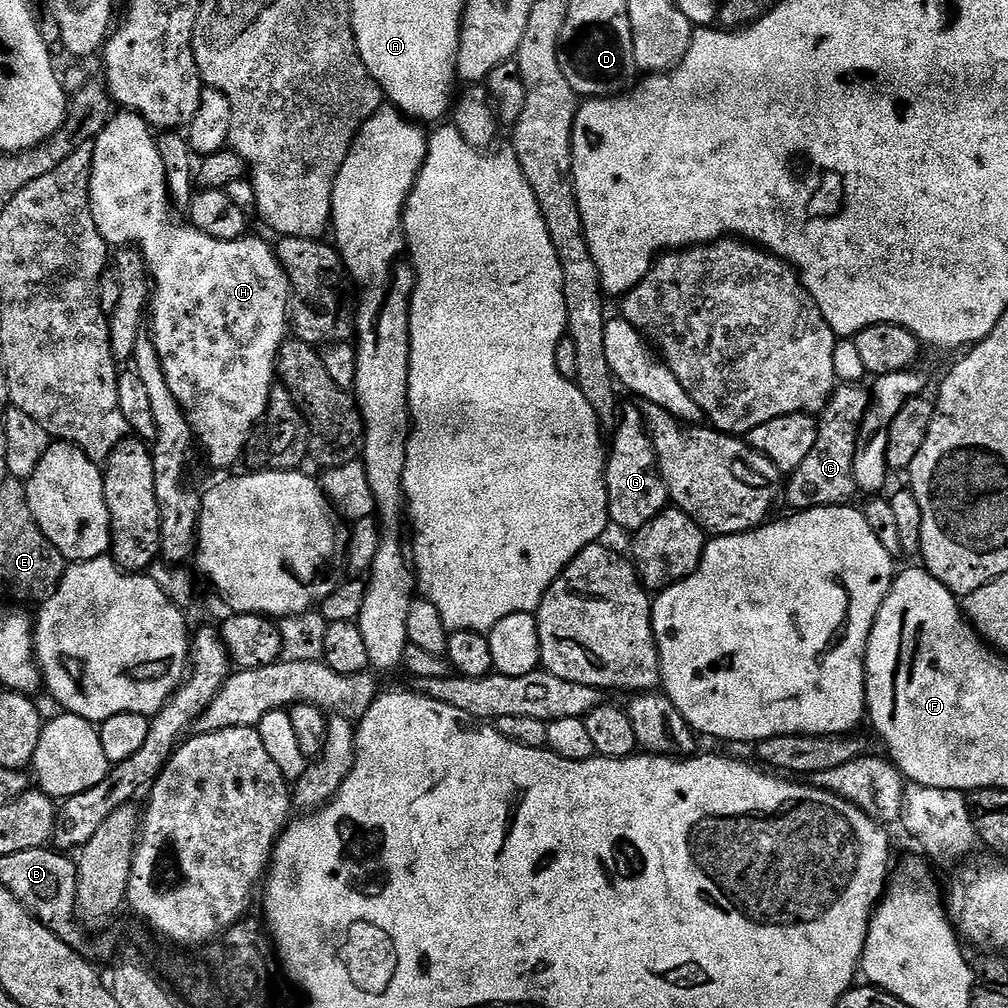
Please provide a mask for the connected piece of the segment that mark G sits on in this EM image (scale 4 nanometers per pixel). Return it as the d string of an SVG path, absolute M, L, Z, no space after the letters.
M632 406L620 416L620 425L612 436L606 452L604 481L608 495L608 519L613 525L625 528L629 534L640 531L659 512L669 507L670 501L664 480L656 465L656 455L644 429L644 419L639 407Z

